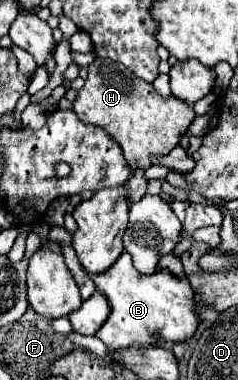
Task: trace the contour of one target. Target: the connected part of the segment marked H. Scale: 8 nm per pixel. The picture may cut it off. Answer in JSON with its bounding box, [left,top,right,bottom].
[74,57,196,171]

